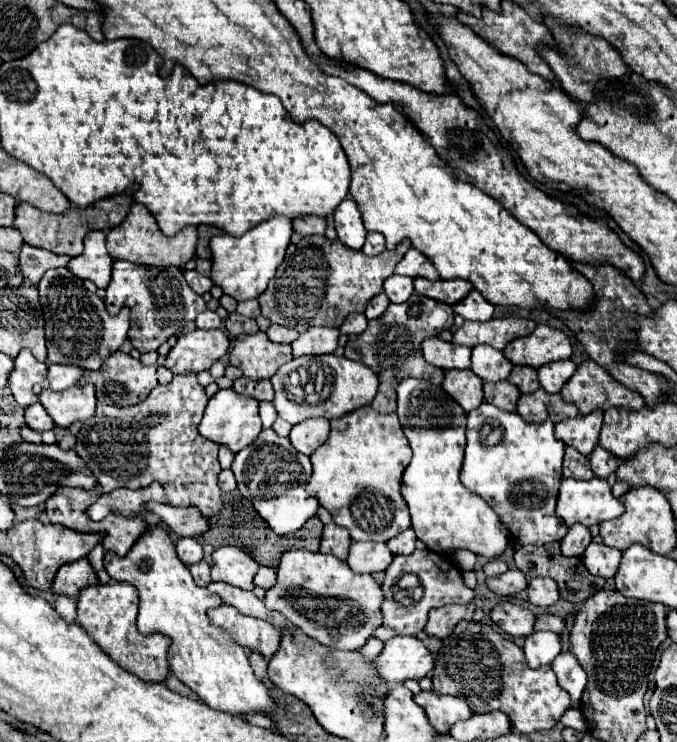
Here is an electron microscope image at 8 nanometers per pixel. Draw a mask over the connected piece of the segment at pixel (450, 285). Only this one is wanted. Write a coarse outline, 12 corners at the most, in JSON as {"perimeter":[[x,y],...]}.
{"perimeter":[[415,279],[419,295],[455,305],[473,285],[463,279]]}

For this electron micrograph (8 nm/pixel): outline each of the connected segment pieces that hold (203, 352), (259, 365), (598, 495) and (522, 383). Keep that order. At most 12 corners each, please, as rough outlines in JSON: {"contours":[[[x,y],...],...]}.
{"contours":[[[195,329],[165,359],[173,375],[207,371],[227,351],[221,329]],[[261,331],[239,335],[229,363],[247,379],[271,379],[291,359],[291,345]],[[563,479],[557,517],[599,525],[623,513],[605,479]],[[513,367],[507,377],[521,393],[533,393],[539,387],[537,369]]]}

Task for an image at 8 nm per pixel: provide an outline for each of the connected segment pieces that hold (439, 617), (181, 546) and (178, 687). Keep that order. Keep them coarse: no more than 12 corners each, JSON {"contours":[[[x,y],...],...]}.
{"contours":[[[475,603],[431,609],[425,631],[445,639],[459,621],[471,621]],[[179,539],[177,555],[185,565],[199,563],[203,549],[197,539]],[[170,674],[165,685],[172,691],[189,696],[192,690]]]}

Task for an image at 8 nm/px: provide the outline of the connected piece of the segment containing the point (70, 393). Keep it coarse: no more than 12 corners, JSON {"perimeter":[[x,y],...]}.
{"perimeter":[[91,383],[43,389],[39,401],[59,427],[95,413]]}

